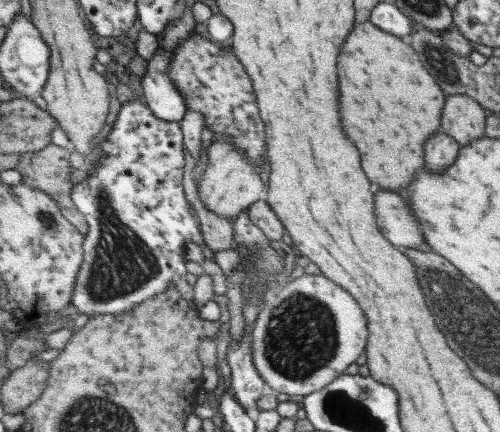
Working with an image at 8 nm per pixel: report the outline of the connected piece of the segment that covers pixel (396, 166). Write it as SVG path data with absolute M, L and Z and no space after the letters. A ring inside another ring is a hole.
M372 21L359 24L349 34L339 68L345 128L357 148L361 148L369 180L391 192L407 188L425 166L425 142L441 130L441 114L447 102L445 92L421 64L413 46L377 28Z

